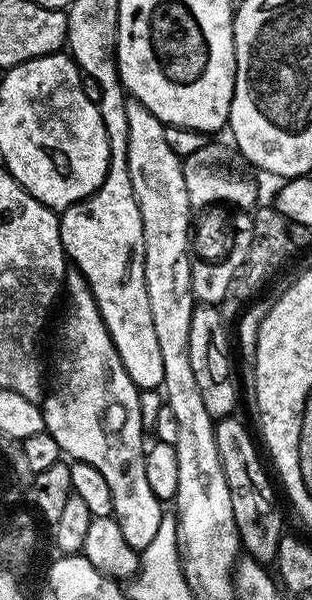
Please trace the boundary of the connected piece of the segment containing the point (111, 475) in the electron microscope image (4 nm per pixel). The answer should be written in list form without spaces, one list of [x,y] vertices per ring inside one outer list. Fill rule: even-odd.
[[[68,270],[65,280],[65,299],[67,295],[67,316],[63,319],[63,340],[59,343],[59,359],[63,368],[59,371],[59,383],[50,384],[49,390],[41,400],[43,426],[57,441],[60,452],[72,460],[88,463],[109,481],[113,493],[113,518],[119,523],[125,541],[142,549],[153,541],[165,514],[164,504],[149,489],[145,478],[145,442],[143,443],[143,411],[139,408],[141,392],[134,381],[125,373],[121,357],[105,329],[105,321],[97,309],[97,301],[80,271]]]

